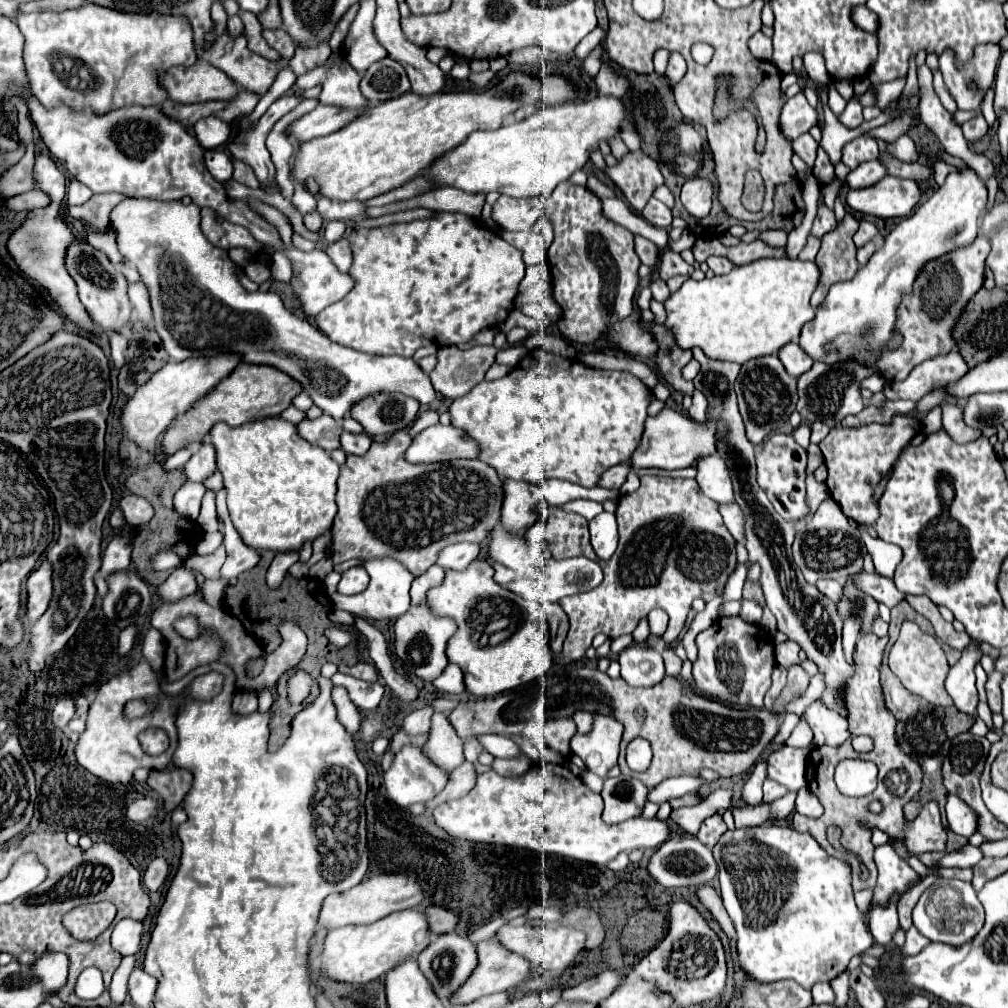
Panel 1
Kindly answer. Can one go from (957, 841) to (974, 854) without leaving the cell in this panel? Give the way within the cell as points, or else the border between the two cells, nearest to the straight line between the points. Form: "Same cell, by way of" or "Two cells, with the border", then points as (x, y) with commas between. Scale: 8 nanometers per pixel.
Two cells, with the border (938, 867), (945, 854), (961, 850), (963, 846), (967, 846), (969, 843)

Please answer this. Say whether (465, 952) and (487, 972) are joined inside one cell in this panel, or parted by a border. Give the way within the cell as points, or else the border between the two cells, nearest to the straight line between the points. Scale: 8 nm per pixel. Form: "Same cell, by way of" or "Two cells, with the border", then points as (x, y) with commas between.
Two cells, with the border (450, 1004), (459, 988), (462, 988), (463, 984), (470, 980), (471, 974), (473, 974), (475, 968), (478, 968), (479, 959), (476, 945)

